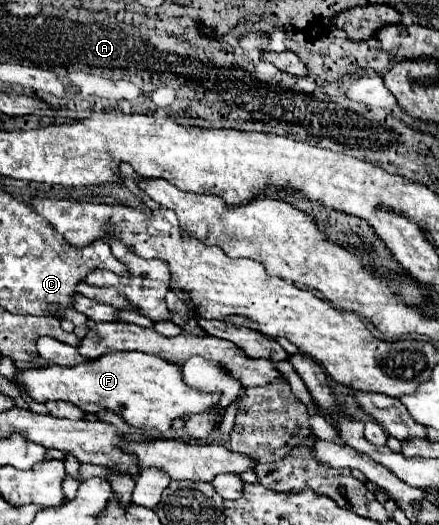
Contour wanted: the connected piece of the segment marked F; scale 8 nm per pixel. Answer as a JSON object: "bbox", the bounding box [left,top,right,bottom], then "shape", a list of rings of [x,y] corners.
{"bbox":[19,353,219,433],"shape":[[[111,353],[73,367],[47,365],[41,369],[27,369],[19,373],[19,381],[39,403],[69,401],[85,413],[113,411],[135,429],[151,427],[161,433],[171,429],[173,419],[205,413],[219,403],[219,393],[203,393],[189,387],[181,375],[181,365],[145,353]]]}

